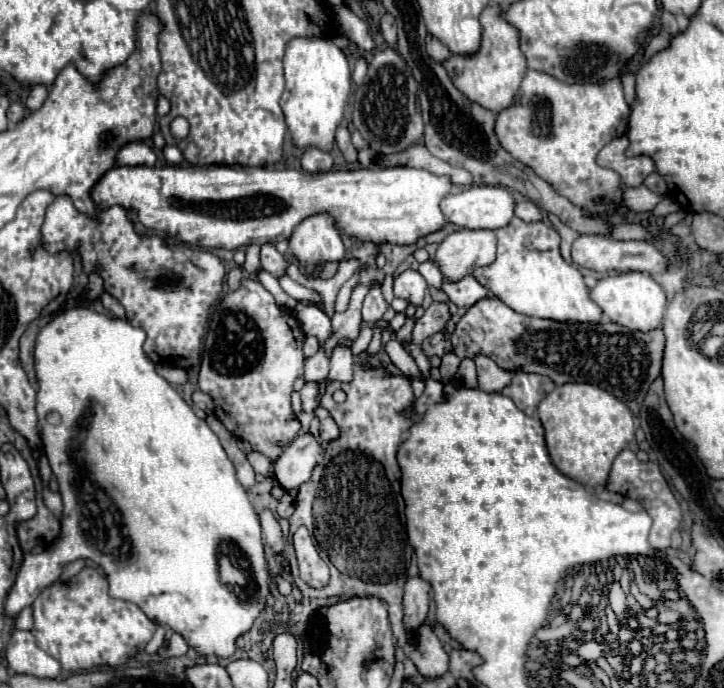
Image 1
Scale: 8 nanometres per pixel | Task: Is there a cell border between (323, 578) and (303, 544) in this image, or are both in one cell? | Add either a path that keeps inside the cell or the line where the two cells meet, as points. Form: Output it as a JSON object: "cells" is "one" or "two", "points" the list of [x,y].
{"cells":"one","points":[[312,561]]}

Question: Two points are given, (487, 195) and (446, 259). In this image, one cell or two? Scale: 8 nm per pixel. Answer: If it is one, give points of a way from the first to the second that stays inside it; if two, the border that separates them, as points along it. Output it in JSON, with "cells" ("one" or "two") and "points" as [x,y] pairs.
{"cells":"two","points":[[457,228],[471,230],[485,229],[496,231]]}

